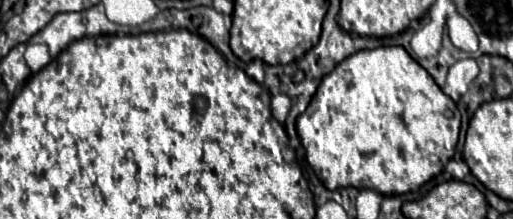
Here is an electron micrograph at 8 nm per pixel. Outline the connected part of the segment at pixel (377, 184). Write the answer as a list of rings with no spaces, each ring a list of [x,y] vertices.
[[[377,47],[377,49],[359,51],[351,57],[347,57],[347,61],[341,61],[327,77],[323,77],[315,97],[311,99],[311,105],[307,107],[307,111],[297,121],[297,133],[299,133],[299,139],[305,147],[305,155],[307,155],[309,165],[313,167],[315,175],[321,179],[321,183],[327,189],[357,187],[357,189],[373,189],[381,195],[403,195],[409,191],[417,191],[421,185],[425,185],[429,179],[433,179],[435,175],[439,175],[443,171],[443,167],[447,165],[447,161],[455,153],[455,145],[457,145],[457,137],[459,137],[459,125],[461,125],[459,113],[457,113],[457,107],[451,101],[451,97],[447,97],[439,89],[439,85],[433,81],[433,77],[403,47]]]

